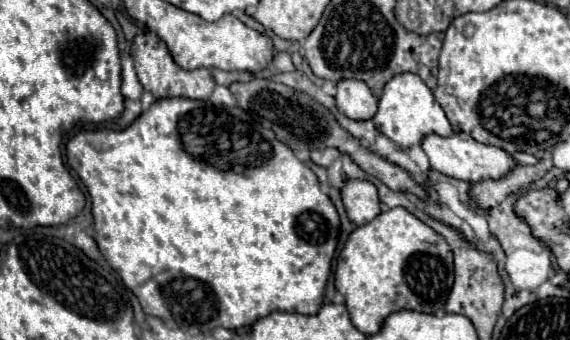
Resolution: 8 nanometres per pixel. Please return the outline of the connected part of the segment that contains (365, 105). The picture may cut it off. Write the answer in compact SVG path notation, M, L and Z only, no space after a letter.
M344 79L338 83L336 89L338 89L338 93L336 93L338 111L344 113L346 117L350 117L354 121L366 121L376 115L378 101L366 83L360 83L354 79L350 79L350 81Z

